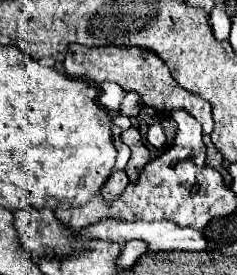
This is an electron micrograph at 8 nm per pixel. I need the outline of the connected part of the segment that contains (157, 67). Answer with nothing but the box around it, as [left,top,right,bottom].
[63,45,213,135]

